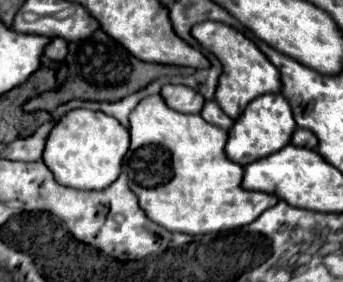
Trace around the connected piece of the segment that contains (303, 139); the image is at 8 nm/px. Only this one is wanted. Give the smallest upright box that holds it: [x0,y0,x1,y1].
[291,128,317,150]

